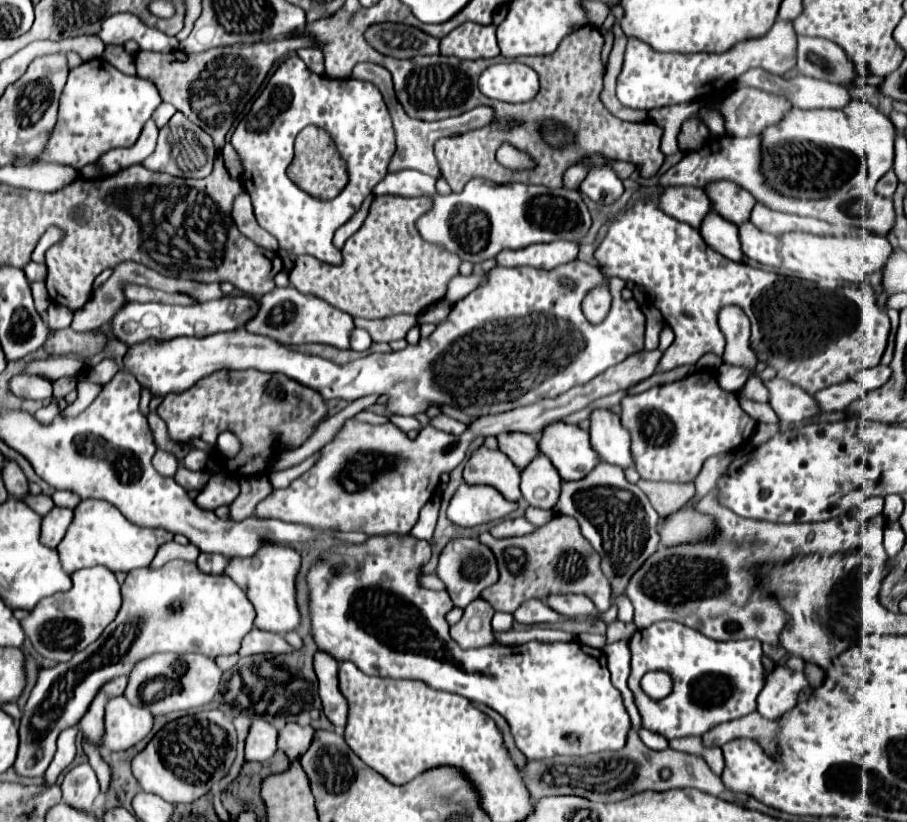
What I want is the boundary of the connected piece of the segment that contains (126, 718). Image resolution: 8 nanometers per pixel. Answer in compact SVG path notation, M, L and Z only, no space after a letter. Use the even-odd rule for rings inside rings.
M123 695L109 699L105 707L105 735L101 749L125 751L141 741L153 725L153 717L143 707L133 707Z

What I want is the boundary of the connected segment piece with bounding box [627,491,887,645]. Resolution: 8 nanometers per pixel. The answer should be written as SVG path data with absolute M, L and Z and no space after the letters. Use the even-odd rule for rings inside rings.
M709 491L699 503L701 513L709 513L717 519L719 537L713 541L679 545L679 547L659 547L631 577L627 587L627 597L635 607L635 625L645 629L655 621L671 619L683 623L703 635L729 641L729 639L759 639L763 643L779 645L779 633L789 623L789 615L779 607L779 603L759 591L757 581L761 573L749 571L755 563L781 563L799 555L833 555L853 549L865 551L865 563L869 567L883 565L887 561L883 549L883 527L885 517L877 515L869 519L861 531L861 523L851 521L849 515L841 515L829 521L817 523L769 523L745 519L721 507L717 495Z

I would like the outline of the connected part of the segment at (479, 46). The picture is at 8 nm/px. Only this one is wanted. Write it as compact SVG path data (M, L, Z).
M463 23L441 39L441 55L455 55L459 59L491 59L499 55L495 39L495 25Z

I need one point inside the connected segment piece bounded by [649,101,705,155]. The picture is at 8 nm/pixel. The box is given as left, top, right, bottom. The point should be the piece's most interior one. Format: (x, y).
(669, 119)

